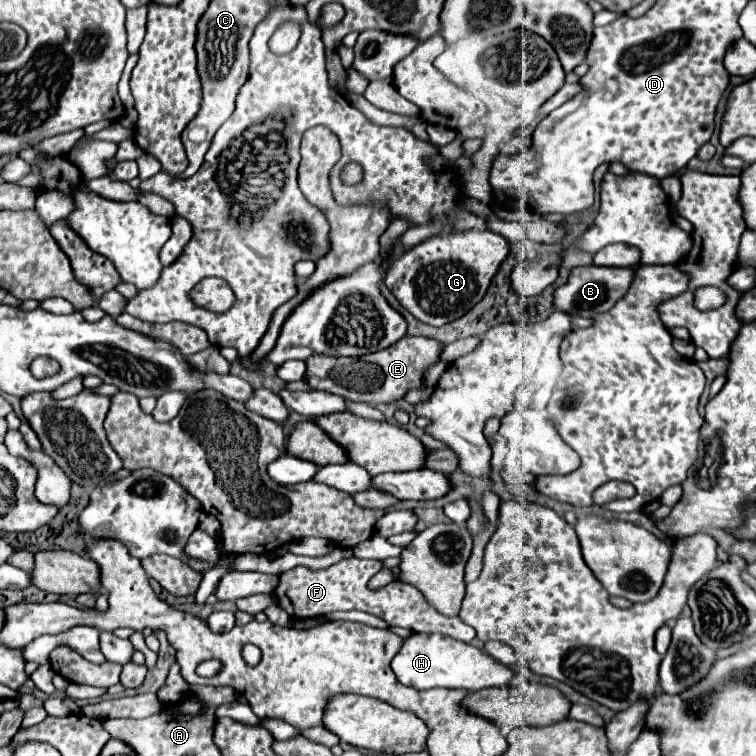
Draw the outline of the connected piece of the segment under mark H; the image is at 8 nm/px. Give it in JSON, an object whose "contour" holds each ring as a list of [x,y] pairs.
{"contour":[[[413,633],[405,639],[401,651],[391,661],[393,673],[397,675],[399,683],[415,689],[463,689],[463,691],[479,691],[487,687],[507,687],[513,683],[515,671],[507,665],[495,661],[483,649],[473,645],[465,645],[463,641],[455,641],[445,635],[421,635]]]}

